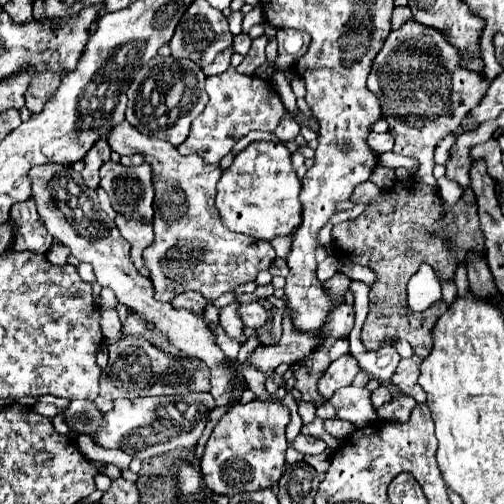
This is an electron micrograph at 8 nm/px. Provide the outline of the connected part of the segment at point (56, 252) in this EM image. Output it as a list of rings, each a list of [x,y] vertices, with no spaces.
[[[62,243],[52,245],[52,247],[48,249],[48,253],[46,253],[46,257],[48,257],[48,261],[50,261],[52,265],[66,265],[68,255],[70,255],[70,249],[68,249],[66,245],[62,245]]]

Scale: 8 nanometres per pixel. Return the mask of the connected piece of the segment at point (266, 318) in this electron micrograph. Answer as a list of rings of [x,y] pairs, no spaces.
[[[252,301],[252,303],[244,303],[240,305],[240,317],[244,321],[246,327],[252,327],[252,329],[262,329],[264,325],[270,323],[270,313],[258,303],[258,301]]]

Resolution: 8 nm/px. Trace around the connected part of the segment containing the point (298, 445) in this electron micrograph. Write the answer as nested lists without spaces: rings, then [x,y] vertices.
[[[298,435],[296,439],[294,439],[294,449],[298,449],[300,453],[304,453],[304,455],[318,455],[318,453],[322,453],[324,449],[326,449],[326,443],[322,441],[322,439],[318,439],[318,437],[312,437],[312,435]]]

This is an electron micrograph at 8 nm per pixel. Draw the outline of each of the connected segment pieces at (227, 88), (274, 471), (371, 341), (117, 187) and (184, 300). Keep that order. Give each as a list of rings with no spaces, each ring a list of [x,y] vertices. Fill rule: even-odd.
[[[234,67],[222,75],[206,77],[206,93],[210,101],[204,113],[200,113],[192,123],[188,139],[178,145],[180,155],[196,153],[208,163],[218,163],[232,151],[238,139],[246,137],[250,131],[274,131],[284,117],[284,105],[276,91],[272,91],[272,83],[258,75],[240,75]]]
[[[250,401],[228,409],[214,427],[200,469],[204,483],[218,495],[236,495],[242,491],[268,489],[278,483],[284,469],[286,453],[286,425],[290,423],[290,409],[276,401]]]
[[[410,177],[396,181],[388,191],[376,187],[372,181],[360,183],[350,199],[368,207],[356,219],[334,225],[331,236],[338,253],[346,255],[352,263],[366,265],[378,275],[378,281],[370,290],[370,313],[362,327],[362,343],[366,349],[378,349],[386,337],[408,339],[414,353],[424,359],[432,349],[430,331],[447,307],[438,301],[423,313],[404,311],[406,283],[422,263],[434,267],[440,283],[452,281],[458,263],[466,263],[466,253],[484,253],[484,233],[478,221],[476,197],[472,189],[464,191],[454,207],[456,213],[450,209],[442,215],[444,209],[438,189]]]
[[[108,161],[100,169],[100,187],[108,193],[112,209],[126,219],[138,219],[152,223],[152,169],[148,163],[140,167],[124,167],[120,163]]]
[[[186,291],[186,293],[180,293],[174,301],[172,301],[172,305],[176,305],[176,309],[188,309],[188,311],[192,311],[192,313],[198,313],[198,317],[202,317],[202,309],[206,307],[206,299],[200,295],[200,293],[196,293],[196,291]]]

